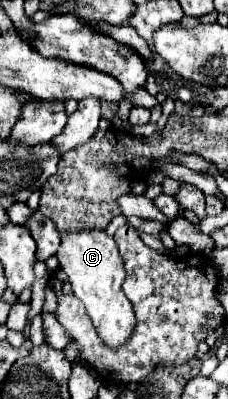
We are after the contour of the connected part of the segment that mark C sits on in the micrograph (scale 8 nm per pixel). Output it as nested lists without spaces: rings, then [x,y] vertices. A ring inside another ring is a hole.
[[[81,230],[61,236],[61,248],[57,250],[57,258],[61,270],[71,282],[73,294],[83,302],[103,344],[109,348],[123,346],[131,338],[137,320],[133,306],[121,288],[125,280],[125,268],[113,236],[109,236],[105,230]]]

